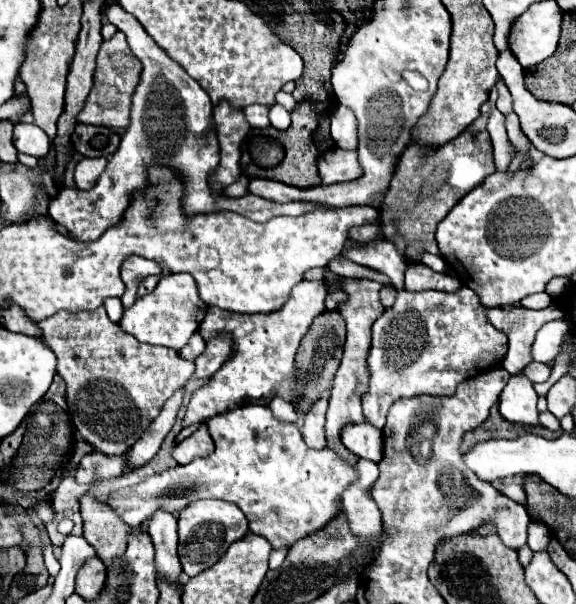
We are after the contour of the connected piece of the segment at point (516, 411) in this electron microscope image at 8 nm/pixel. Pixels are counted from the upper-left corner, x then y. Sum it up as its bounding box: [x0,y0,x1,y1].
[498,374,540,426]

